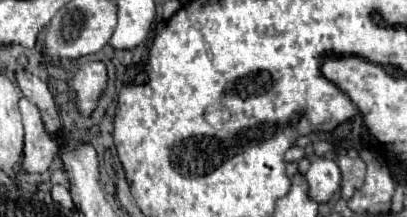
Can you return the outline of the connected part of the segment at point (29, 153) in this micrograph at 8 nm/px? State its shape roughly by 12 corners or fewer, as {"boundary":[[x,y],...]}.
{"boundary":[[21,98],[25,126],[21,168],[47,172],[57,142],[43,132],[37,106]]}

